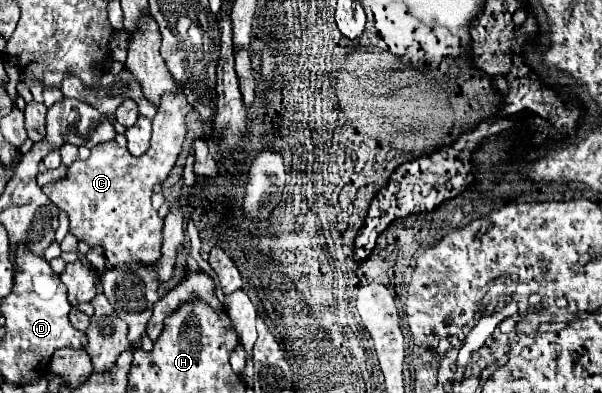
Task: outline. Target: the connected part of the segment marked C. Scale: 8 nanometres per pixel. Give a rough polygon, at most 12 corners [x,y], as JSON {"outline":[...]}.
{"outline":[[182,86],[162,96],[150,150],[110,140],[42,186],[70,232],[112,266],[162,256],[152,186],[188,132]]}

